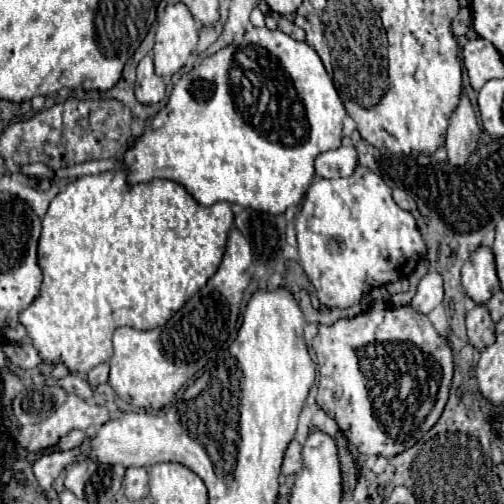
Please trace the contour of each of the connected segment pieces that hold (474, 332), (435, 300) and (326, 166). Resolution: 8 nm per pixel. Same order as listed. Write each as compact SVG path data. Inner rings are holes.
M475 304L475 308L467 312L467 336L475 348L485 348L495 342L495 322L485 304Z
M431 270L421 278L417 292L411 300L411 306L421 314L429 314L441 302L443 302L443 276Z
M345 144L337 150L329 150L315 160L317 176L321 178L347 178L355 172L359 160L357 150L351 144Z

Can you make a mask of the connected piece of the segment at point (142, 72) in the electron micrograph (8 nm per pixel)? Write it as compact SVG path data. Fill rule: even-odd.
M145 56L137 66L135 96L141 104L157 104L165 96L163 78L153 72L153 58Z

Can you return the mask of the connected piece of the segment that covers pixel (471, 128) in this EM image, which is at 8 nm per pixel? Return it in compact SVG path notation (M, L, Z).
M461 94L461 100L455 108L455 112L449 118L449 128L447 128L447 154L449 154L449 164L461 166L467 162L471 152L475 150L479 142L479 120L473 110L473 104L467 94Z

